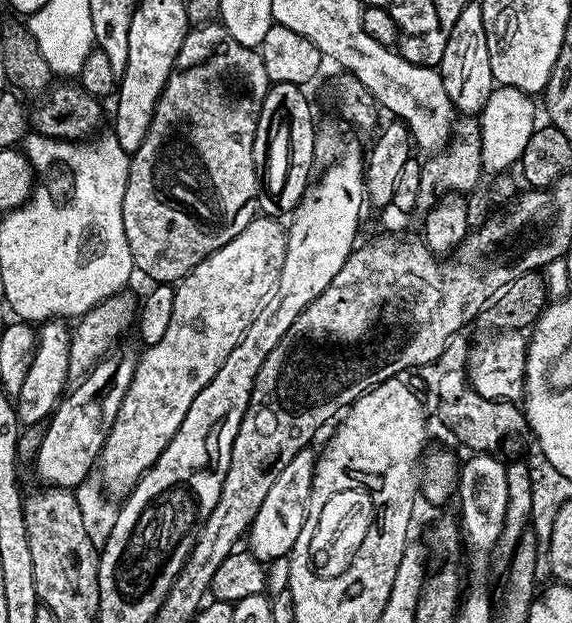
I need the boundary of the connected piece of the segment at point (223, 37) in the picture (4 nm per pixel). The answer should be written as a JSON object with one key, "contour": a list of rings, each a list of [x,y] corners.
{"contour":[[[210,21],[204,25],[194,26],[186,35],[183,45],[175,57],[173,72],[167,77],[167,85],[157,98],[155,113],[151,117],[151,125],[147,129],[147,137],[143,137],[143,145],[139,145],[139,149],[132,152],[129,160],[127,189],[123,193],[123,233],[127,237],[127,245],[131,245],[134,268],[140,274],[142,271],[147,278],[153,279],[149,281],[154,284],[176,284],[184,279],[187,273],[191,273],[191,269],[195,269],[195,265],[199,265],[207,257],[211,257],[211,253],[223,249],[223,245],[227,245],[227,241],[239,237],[239,233],[243,233],[243,229],[247,229],[247,225],[252,219],[258,218],[257,174],[255,173],[253,146],[257,125],[262,118],[265,98],[270,86],[267,69],[263,69],[260,50],[239,44],[220,22]]]}

